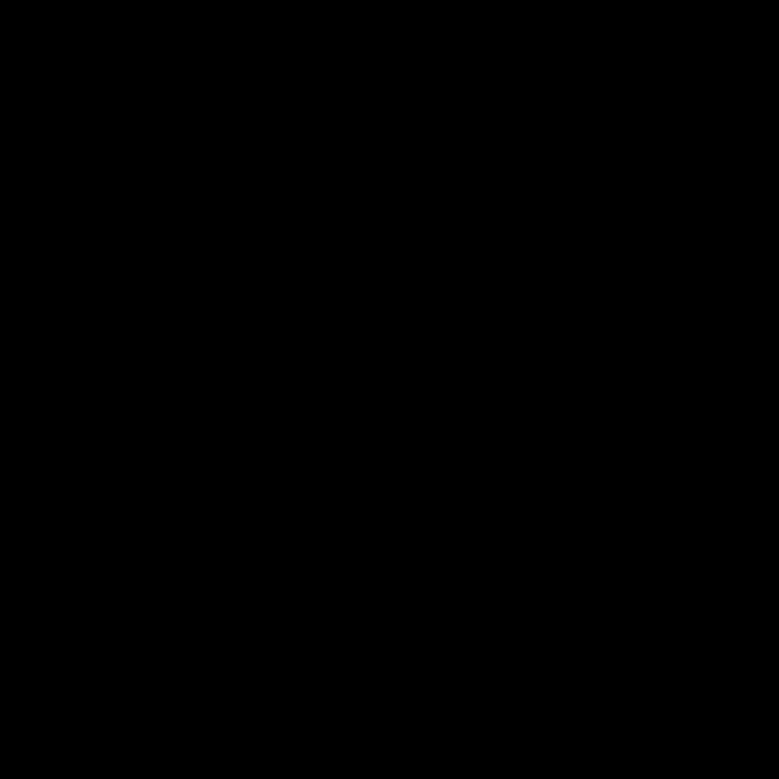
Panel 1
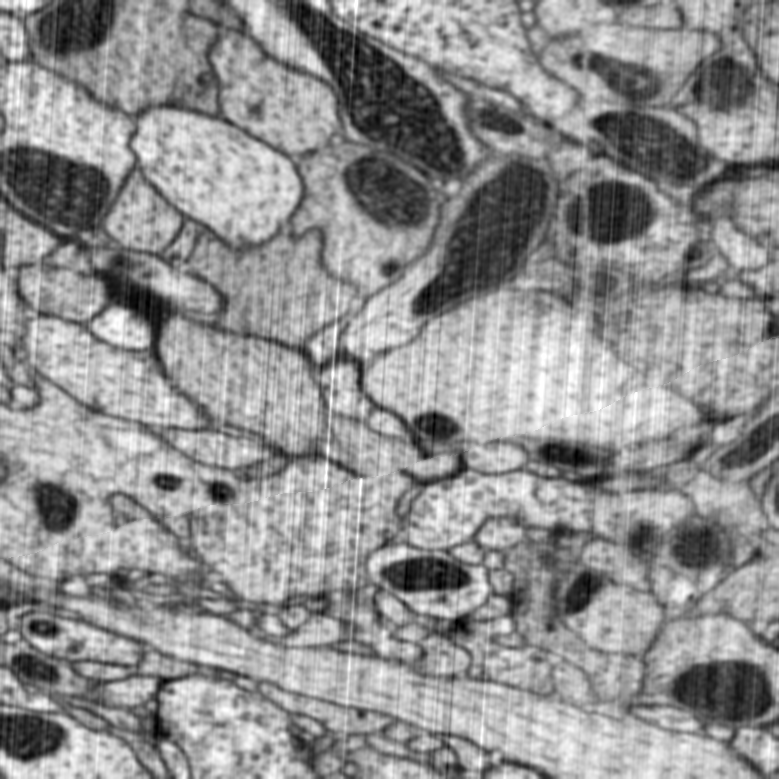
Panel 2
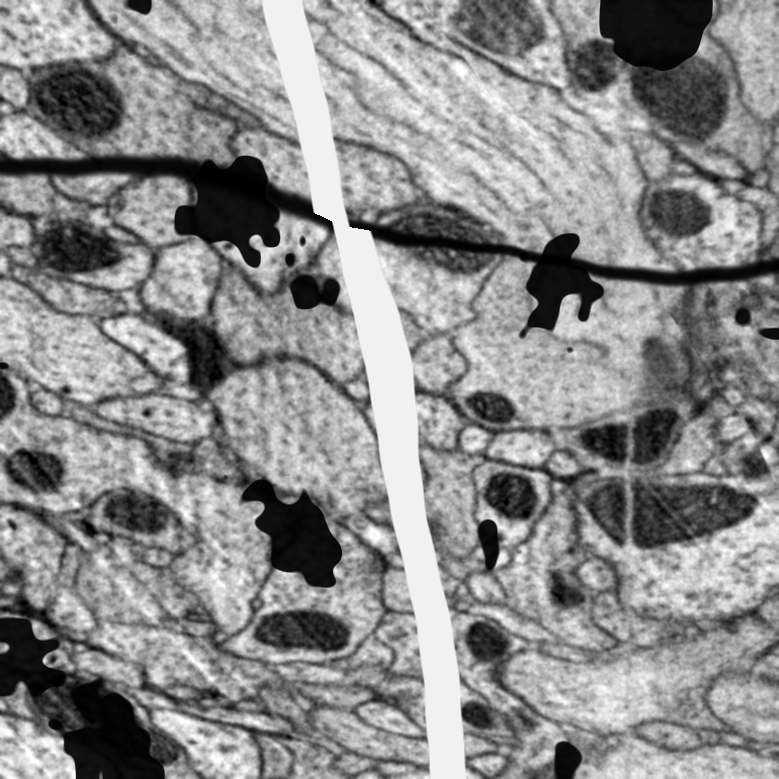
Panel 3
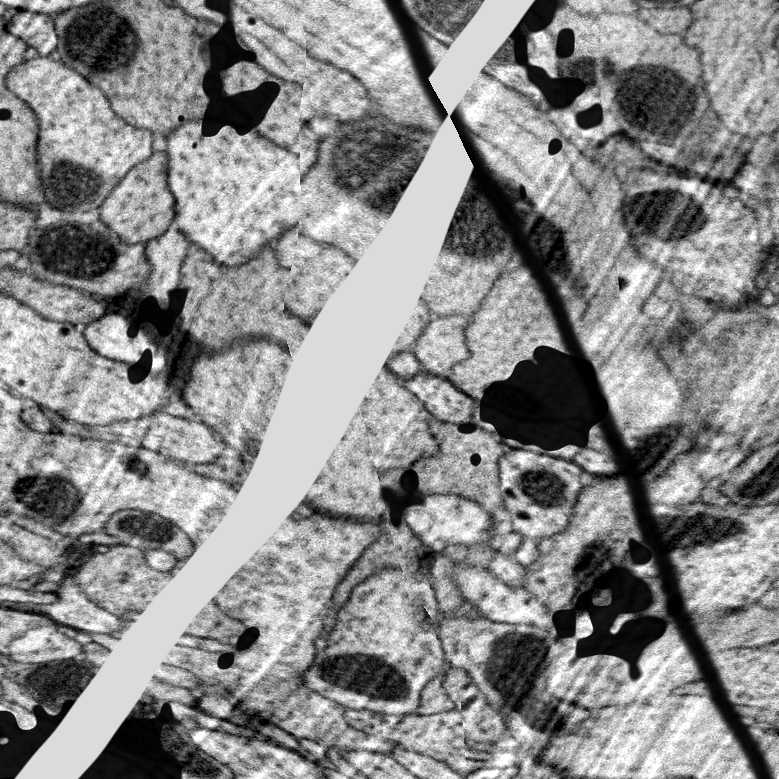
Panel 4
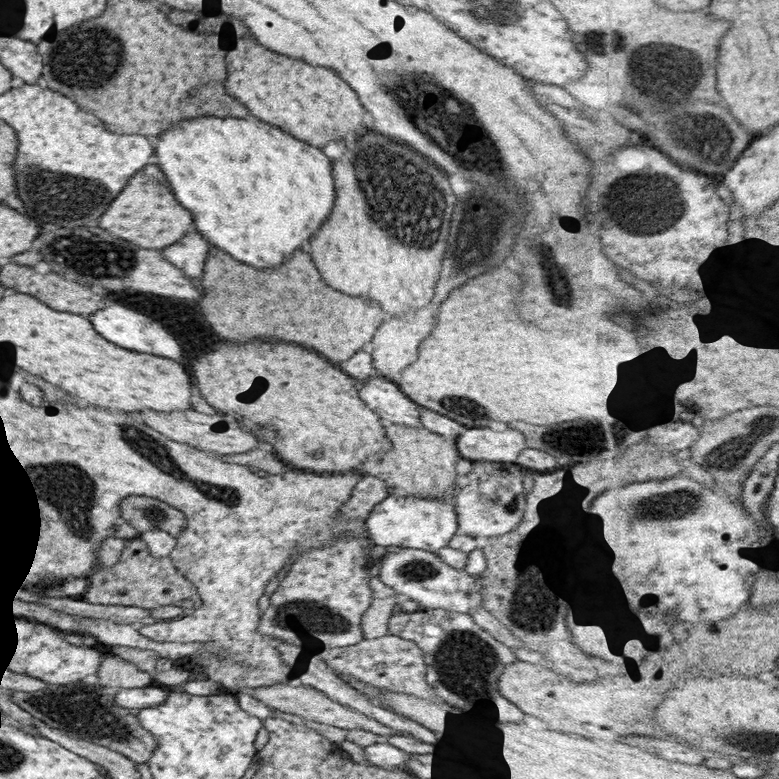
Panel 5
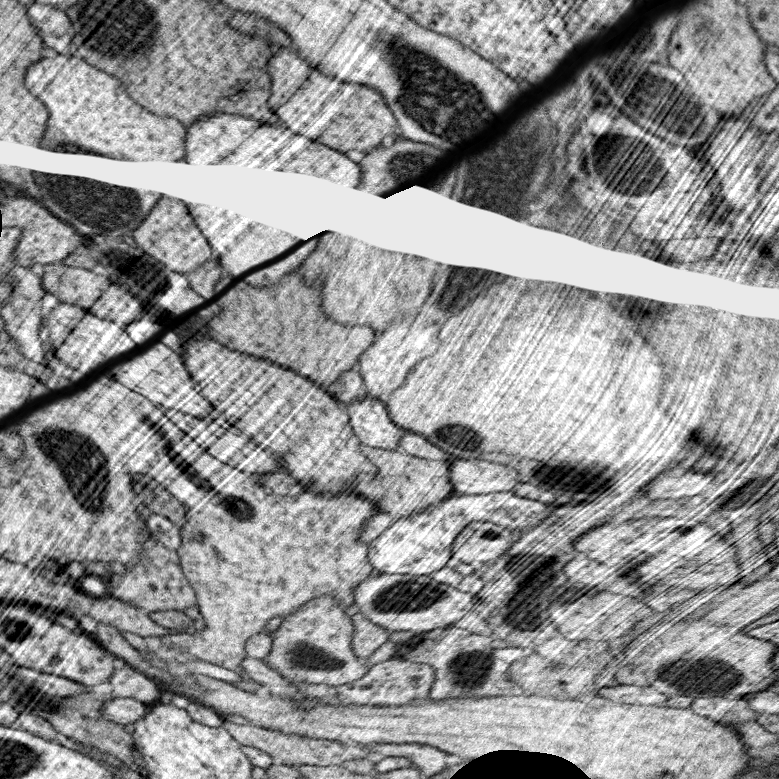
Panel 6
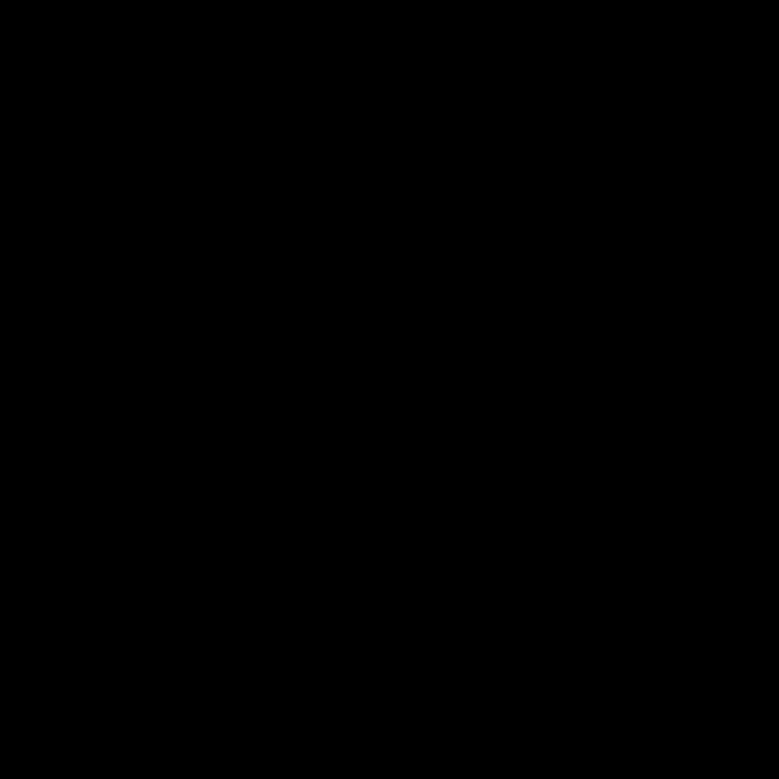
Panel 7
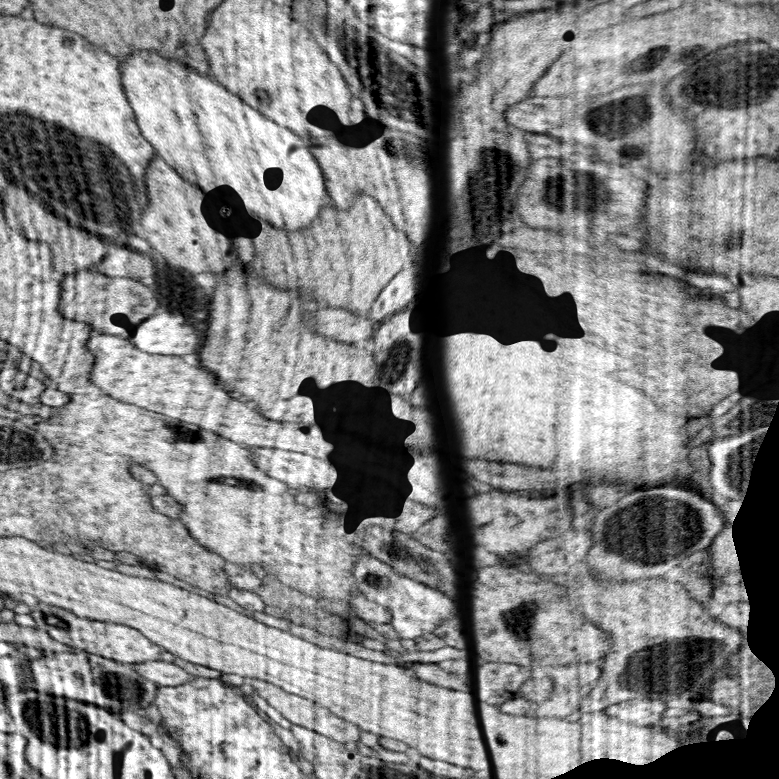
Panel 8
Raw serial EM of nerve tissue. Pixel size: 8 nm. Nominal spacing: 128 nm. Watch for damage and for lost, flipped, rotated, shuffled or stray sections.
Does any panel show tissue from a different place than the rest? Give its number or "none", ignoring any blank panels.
none

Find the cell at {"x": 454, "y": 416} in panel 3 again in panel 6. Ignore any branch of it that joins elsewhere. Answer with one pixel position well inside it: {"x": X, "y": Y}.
{"x": 369, "y": 420}

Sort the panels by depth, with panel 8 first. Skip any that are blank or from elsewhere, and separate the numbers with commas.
8, 2, 6, 5, 4, 3

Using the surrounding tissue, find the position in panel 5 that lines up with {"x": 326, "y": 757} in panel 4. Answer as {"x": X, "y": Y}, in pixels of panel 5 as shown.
{"x": 257, "y": 702}

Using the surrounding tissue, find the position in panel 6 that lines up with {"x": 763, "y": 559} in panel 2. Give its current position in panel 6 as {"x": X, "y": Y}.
{"x": 756, "y": 573}

